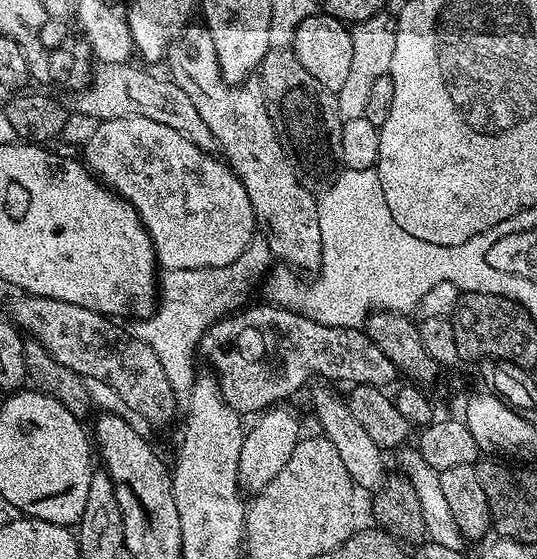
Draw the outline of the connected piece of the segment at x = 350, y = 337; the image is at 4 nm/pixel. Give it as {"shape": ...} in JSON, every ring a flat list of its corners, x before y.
{"shape":[[267,305,268,307,245,306,235,313,225,314,211,323,204,330,198,344,199,358,209,363,211,374,216,376,220,384,220,392,241,417,252,417,269,407,283,404,311,375,320,375,321,380,331,381,333,384,348,383,347,385,370,385,381,389,388,389,397,382,396,366,370,341,370,337,359,327,331,327,322,325,318,321,310,321,297,311,288,311,284,307]]}

